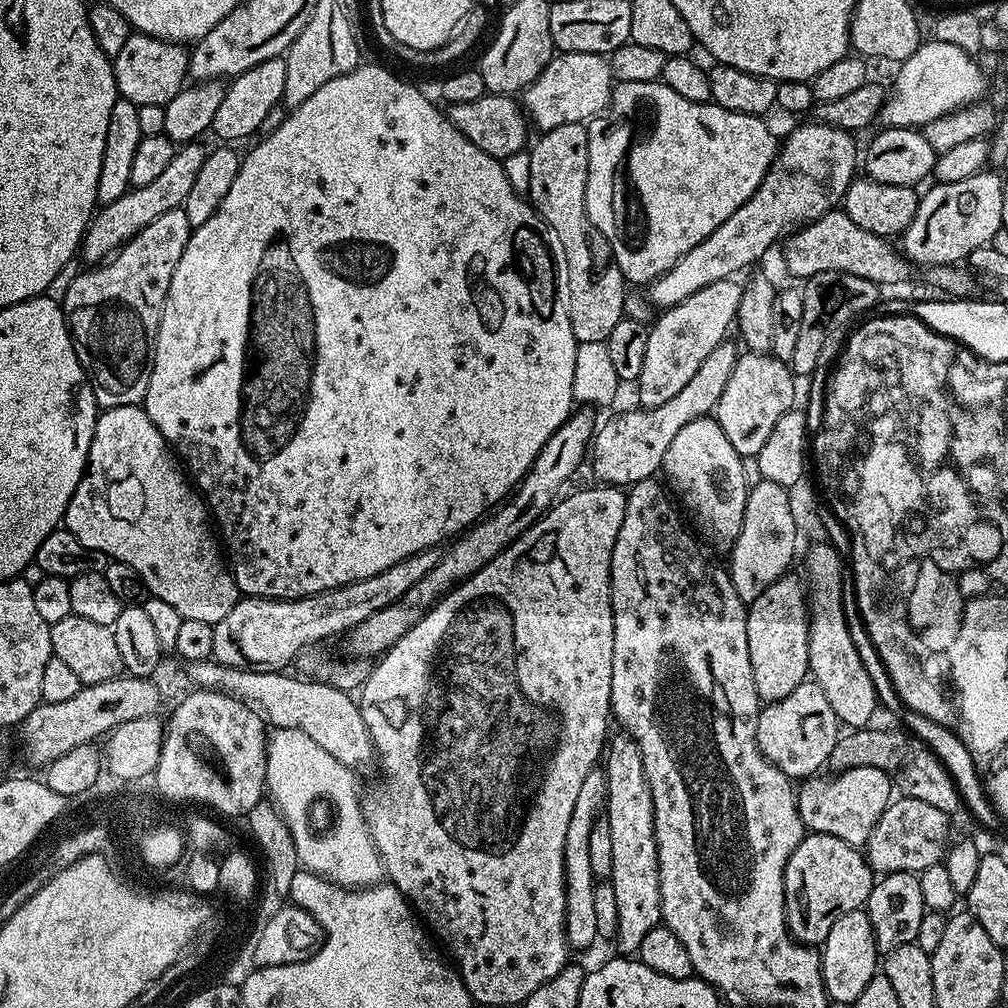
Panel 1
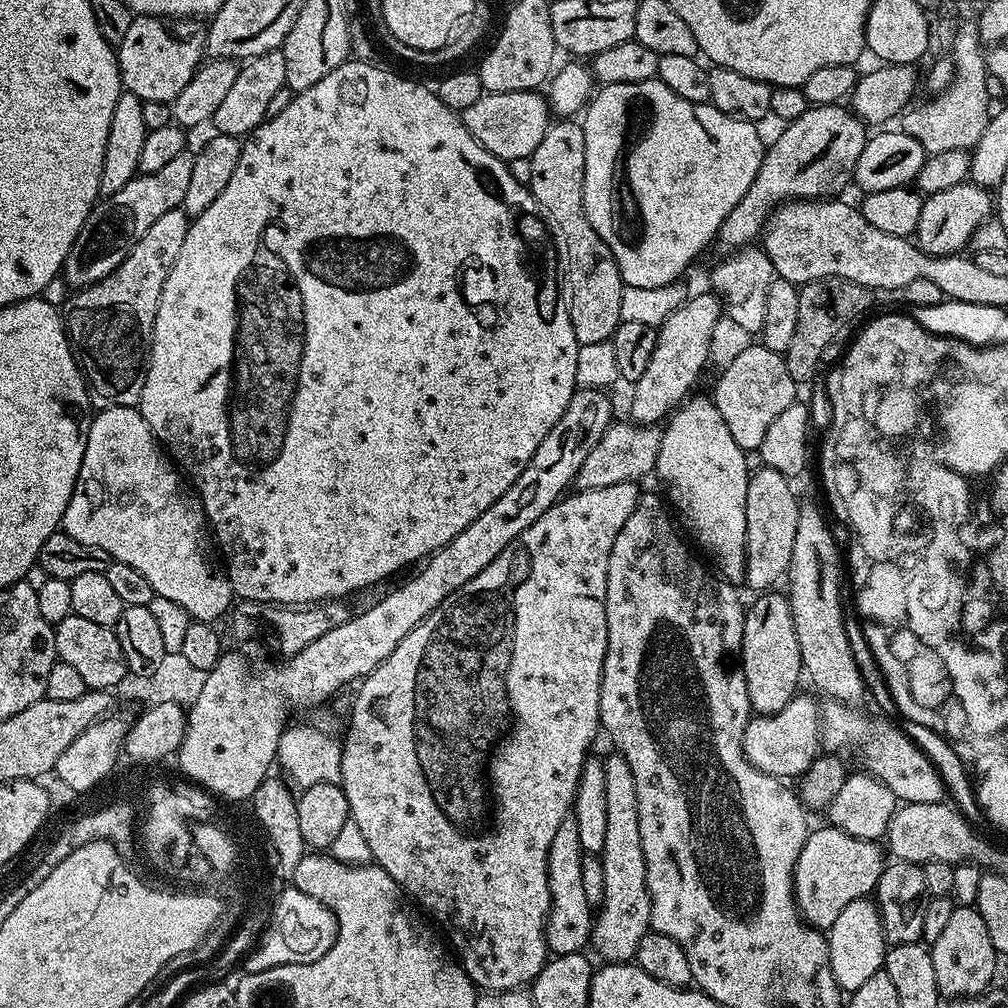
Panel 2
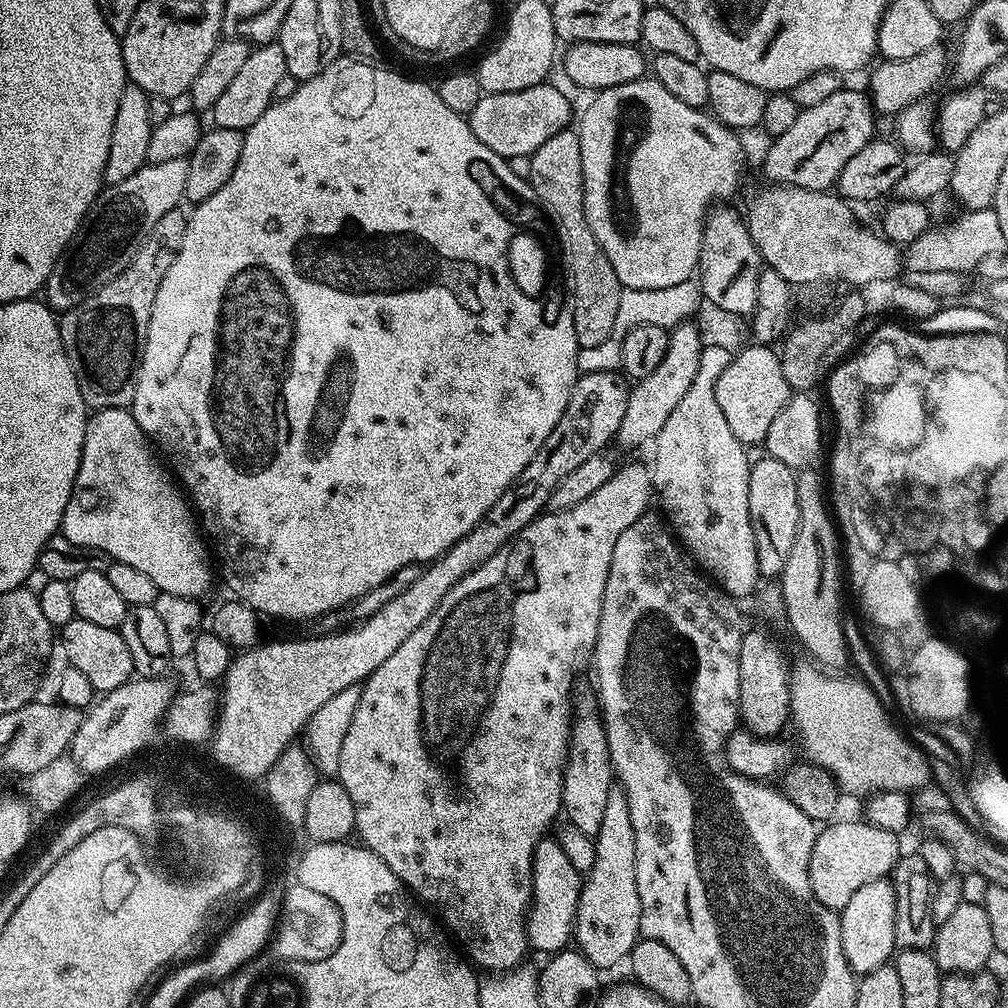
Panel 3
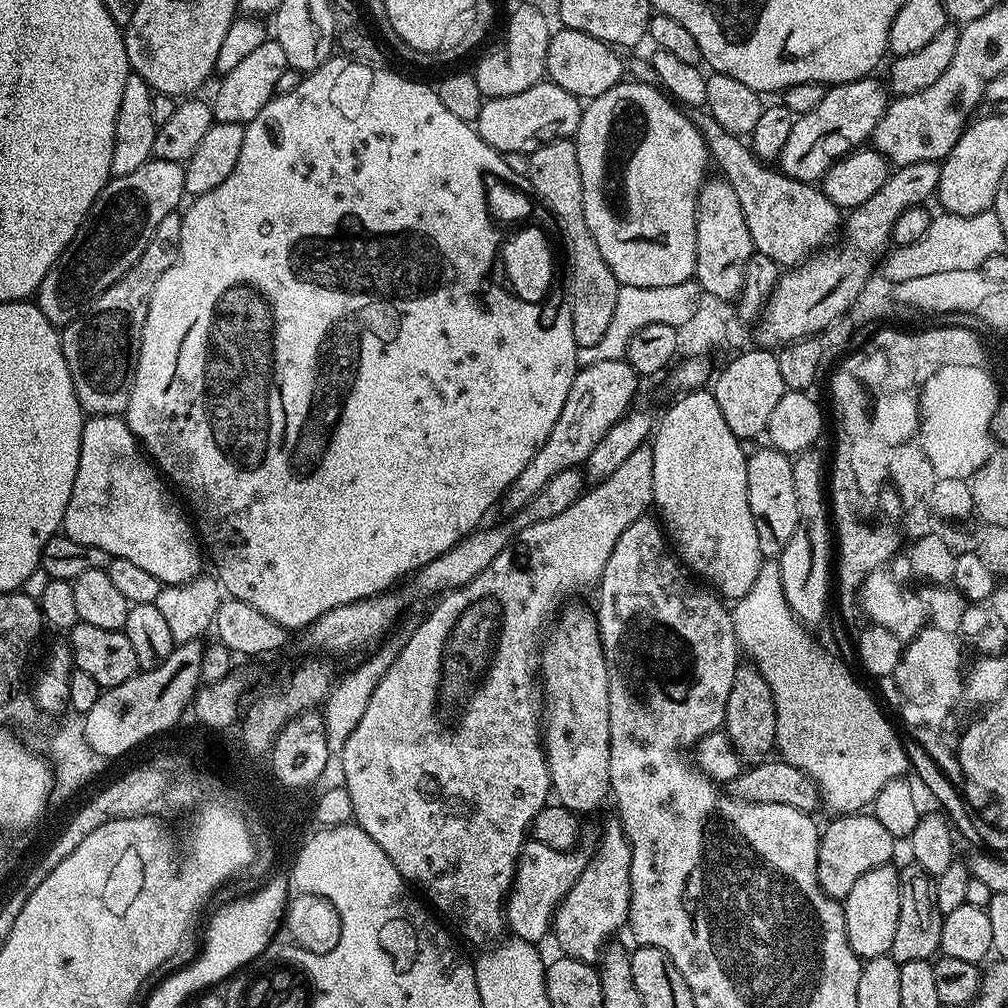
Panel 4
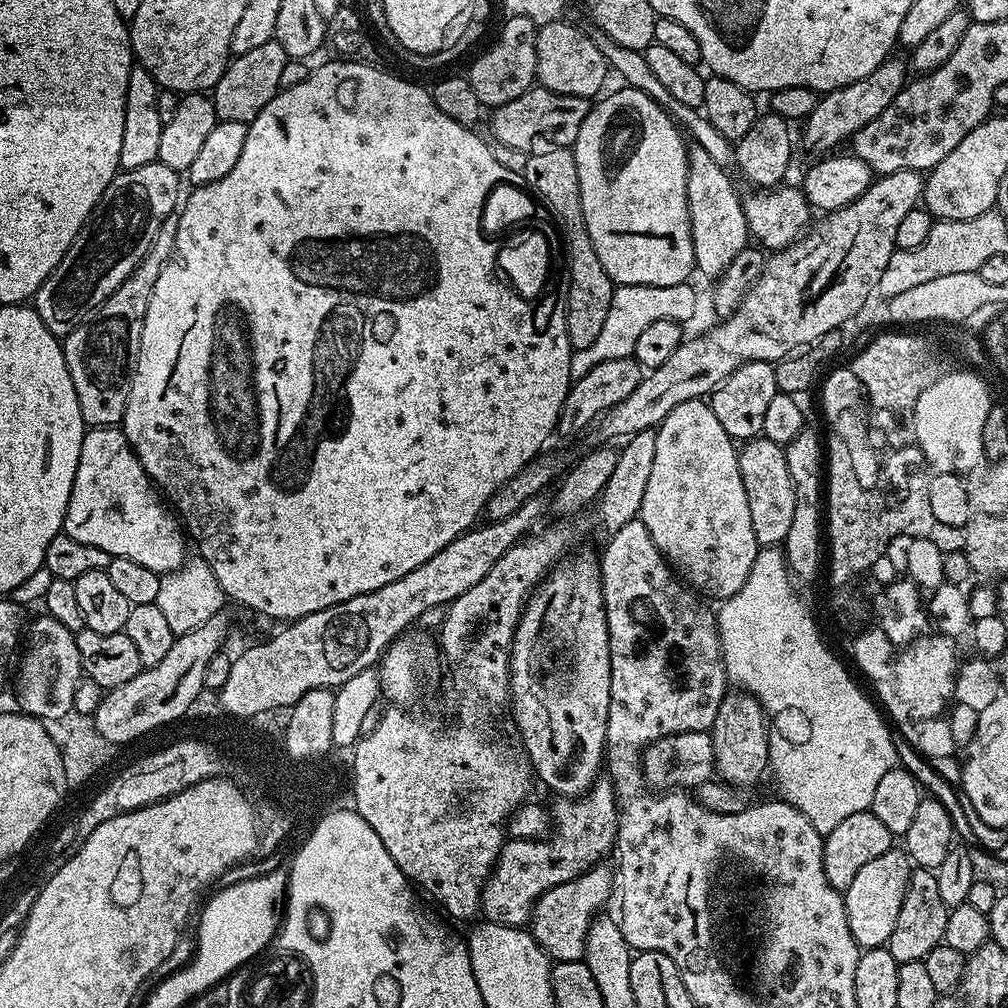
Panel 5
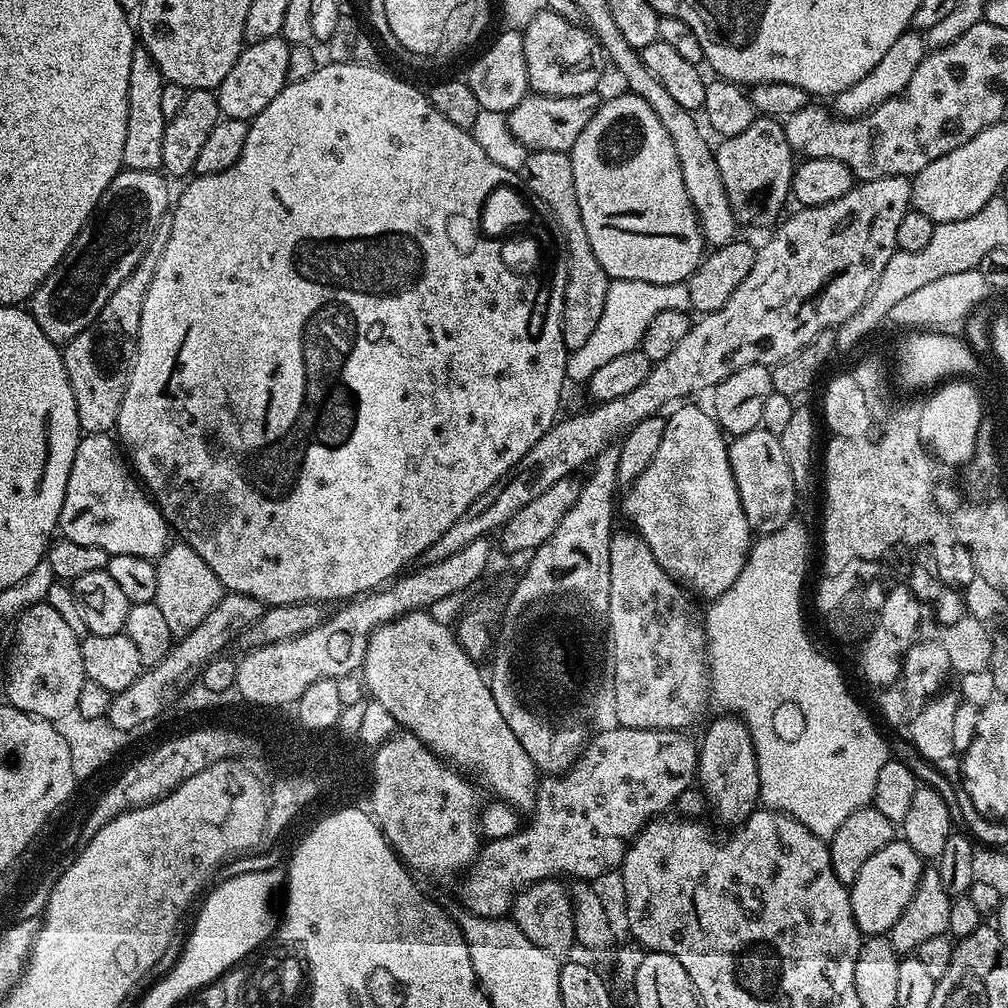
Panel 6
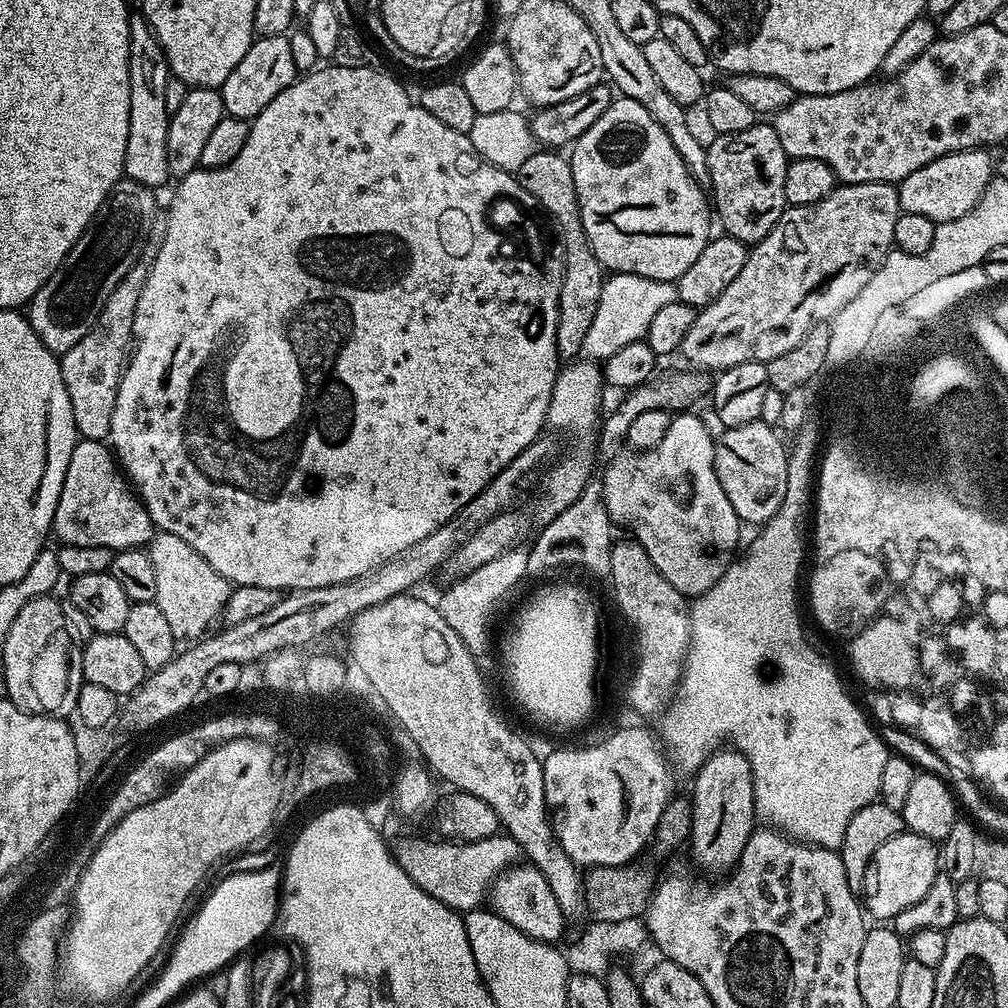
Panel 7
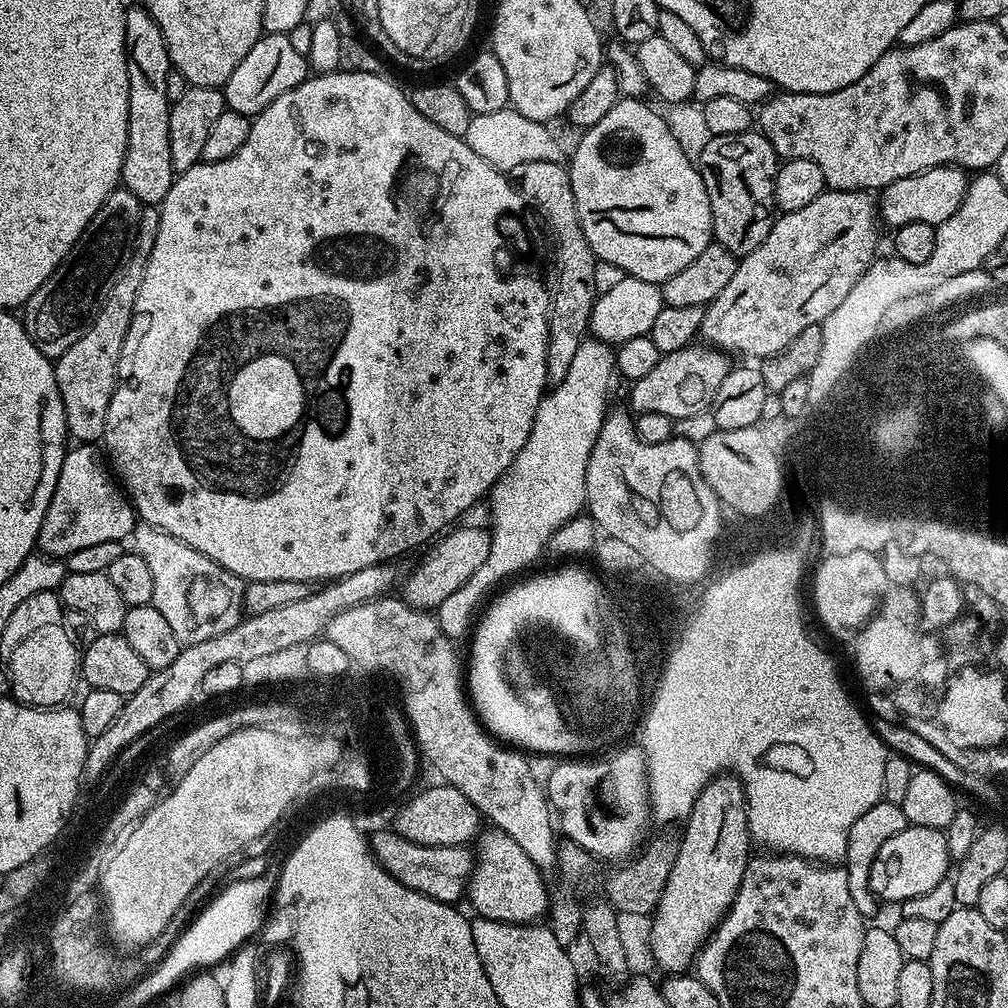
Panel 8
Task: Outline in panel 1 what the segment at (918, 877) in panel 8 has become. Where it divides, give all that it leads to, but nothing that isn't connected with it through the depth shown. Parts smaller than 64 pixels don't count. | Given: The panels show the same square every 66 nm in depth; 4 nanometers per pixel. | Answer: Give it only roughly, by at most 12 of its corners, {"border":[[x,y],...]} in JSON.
{"border":[[867,911],[842,914],[822,945],[833,1005],[851,1006],[878,972]]}

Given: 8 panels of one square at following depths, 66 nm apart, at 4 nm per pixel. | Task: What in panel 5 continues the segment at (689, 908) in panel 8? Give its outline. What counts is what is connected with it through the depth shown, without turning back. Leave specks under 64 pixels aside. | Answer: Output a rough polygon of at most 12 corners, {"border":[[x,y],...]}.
{"border":[[729,691],[710,729],[716,772],[749,789],[769,771],[768,718]]}

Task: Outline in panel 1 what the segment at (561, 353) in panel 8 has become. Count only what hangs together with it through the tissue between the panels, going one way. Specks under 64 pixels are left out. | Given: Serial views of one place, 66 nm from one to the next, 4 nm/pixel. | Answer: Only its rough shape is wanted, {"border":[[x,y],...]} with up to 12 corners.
{"border":[[584,124],[530,148],[536,213],[564,255],[570,330],[605,343],[626,281],[586,214]]}

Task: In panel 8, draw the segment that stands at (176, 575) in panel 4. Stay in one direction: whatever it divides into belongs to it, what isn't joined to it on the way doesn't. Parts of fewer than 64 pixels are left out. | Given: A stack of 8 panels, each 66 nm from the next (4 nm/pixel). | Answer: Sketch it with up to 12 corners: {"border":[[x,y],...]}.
{"border":[[81,443],[62,470],[36,539],[67,558],[127,541],[136,509],[101,449]]}

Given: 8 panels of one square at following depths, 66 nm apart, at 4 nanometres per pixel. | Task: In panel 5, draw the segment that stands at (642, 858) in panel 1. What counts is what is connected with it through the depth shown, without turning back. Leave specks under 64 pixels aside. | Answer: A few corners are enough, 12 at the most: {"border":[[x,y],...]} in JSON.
{"border":[[601,862],[546,890],[530,931],[553,961],[583,960],[586,934],[614,896]]}

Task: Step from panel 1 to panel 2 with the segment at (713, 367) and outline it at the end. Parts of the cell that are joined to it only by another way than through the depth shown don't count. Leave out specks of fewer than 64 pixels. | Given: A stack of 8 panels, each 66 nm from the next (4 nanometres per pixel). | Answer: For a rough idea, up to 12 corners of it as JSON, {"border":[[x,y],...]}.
{"border":[[613,422],[586,454],[579,491],[639,481],[656,467],[661,429]]}

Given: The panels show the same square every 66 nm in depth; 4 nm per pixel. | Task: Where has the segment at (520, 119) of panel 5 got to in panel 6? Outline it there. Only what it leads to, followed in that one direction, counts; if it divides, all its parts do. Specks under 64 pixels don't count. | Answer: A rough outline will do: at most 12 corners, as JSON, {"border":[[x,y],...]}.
{"border":[[593,90],[529,94],[507,113],[529,150],[571,153],[600,108]]}

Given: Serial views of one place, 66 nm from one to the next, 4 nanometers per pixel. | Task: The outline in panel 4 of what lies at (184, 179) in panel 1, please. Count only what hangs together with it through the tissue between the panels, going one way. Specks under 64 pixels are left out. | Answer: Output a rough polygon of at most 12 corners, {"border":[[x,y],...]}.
{"border":[[184,164],[112,176],[41,282],[75,320],[181,207]]}

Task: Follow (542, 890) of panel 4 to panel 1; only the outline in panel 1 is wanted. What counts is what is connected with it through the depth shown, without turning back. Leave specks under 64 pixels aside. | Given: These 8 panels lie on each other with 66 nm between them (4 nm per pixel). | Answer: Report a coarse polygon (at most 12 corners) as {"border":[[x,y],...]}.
{"border":[[582,782],[566,830],[566,931],[573,949],[598,940],[590,830],[608,782]]}

